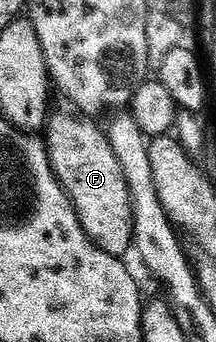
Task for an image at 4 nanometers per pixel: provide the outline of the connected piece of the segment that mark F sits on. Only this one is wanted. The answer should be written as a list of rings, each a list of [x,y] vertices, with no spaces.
[[[79,112],[73,114],[50,115],[45,127],[45,145],[47,155],[51,158],[51,167],[57,176],[57,180],[63,185],[63,190],[70,198],[75,214],[79,217],[79,223],[87,237],[113,257],[122,259],[126,250],[130,251],[133,246],[133,233],[135,230],[134,219],[131,216],[131,193],[127,188],[127,181],[121,172],[121,166],[117,164],[117,156],[113,156],[111,141],[106,133],[90,117]]]

